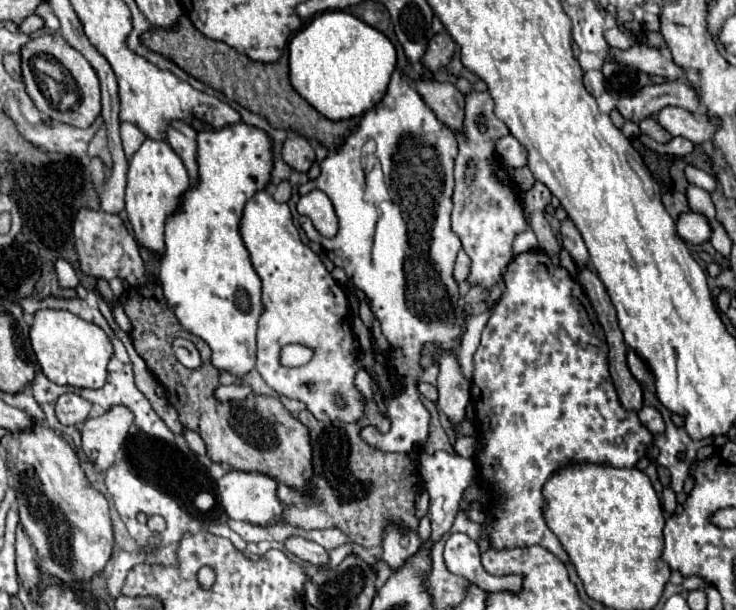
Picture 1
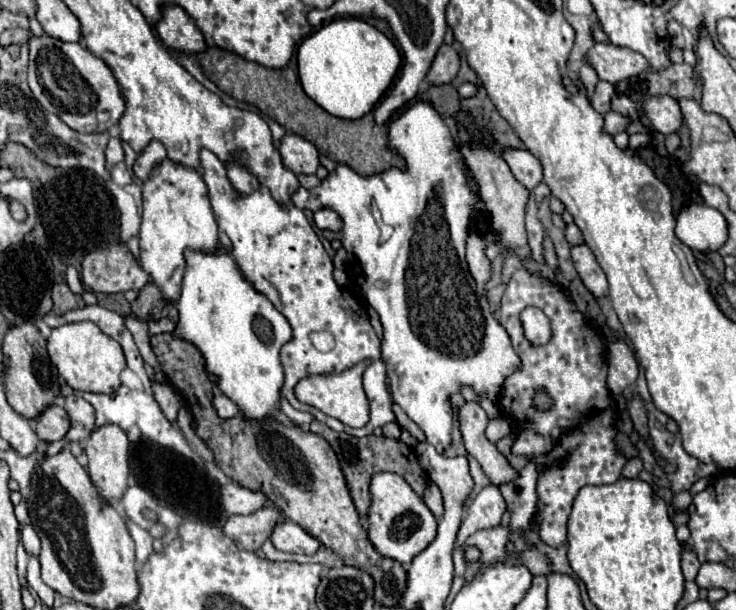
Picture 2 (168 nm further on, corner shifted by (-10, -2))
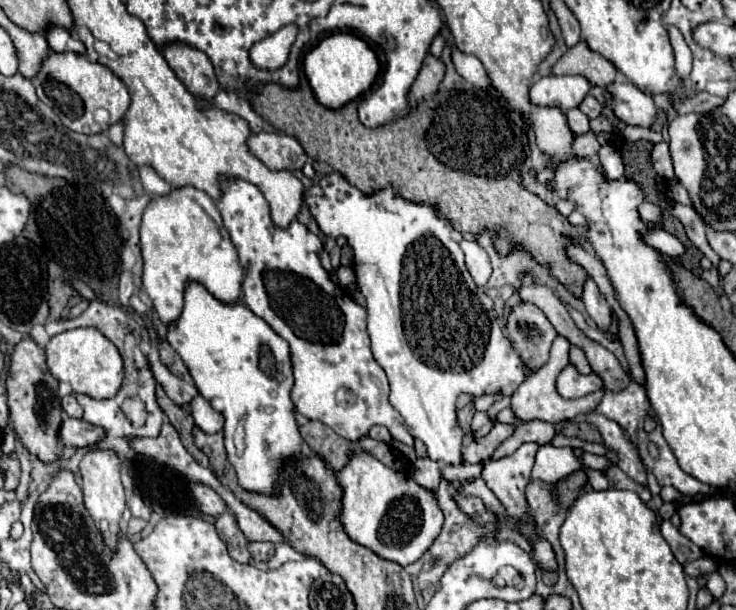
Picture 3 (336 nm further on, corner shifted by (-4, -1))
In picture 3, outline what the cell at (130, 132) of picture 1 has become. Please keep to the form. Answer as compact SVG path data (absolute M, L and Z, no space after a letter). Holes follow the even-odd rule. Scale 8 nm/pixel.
M142 167L142 169L140 169L140 181L142 181L144 189L146 189L150 195L156 195L156 197L170 195L170 191L172 191L172 187L170 187L164 179L160 179L152 167Z

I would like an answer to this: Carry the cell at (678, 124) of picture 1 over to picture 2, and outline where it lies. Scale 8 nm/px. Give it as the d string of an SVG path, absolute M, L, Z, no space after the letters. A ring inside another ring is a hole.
M656 96L642 100L642 110L660 134L674 134L684 124L684 116L678 108L678 102L670 96Z

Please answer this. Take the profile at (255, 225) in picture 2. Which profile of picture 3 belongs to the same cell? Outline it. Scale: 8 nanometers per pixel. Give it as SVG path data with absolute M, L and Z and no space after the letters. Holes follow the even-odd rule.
M240 179L222 181L222 199L216 205L244 267L242 301L290 345L296 379L292 401L296 411L308 419L326 423L350 441L366 437L372 425L384 425L394 439L412 447L412 435L398 411L390 407L386 373L372 357L366 333L366 309L330 281L328 271L318 259L322 249L320 239L298 221L288 229L276 227L260 189Z

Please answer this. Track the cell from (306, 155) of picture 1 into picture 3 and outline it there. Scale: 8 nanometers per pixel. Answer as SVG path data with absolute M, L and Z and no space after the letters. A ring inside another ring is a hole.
M252 133L246 141L250 153L260 159L268 169L302 169L306 163L306 153L302 145L284 133Z

